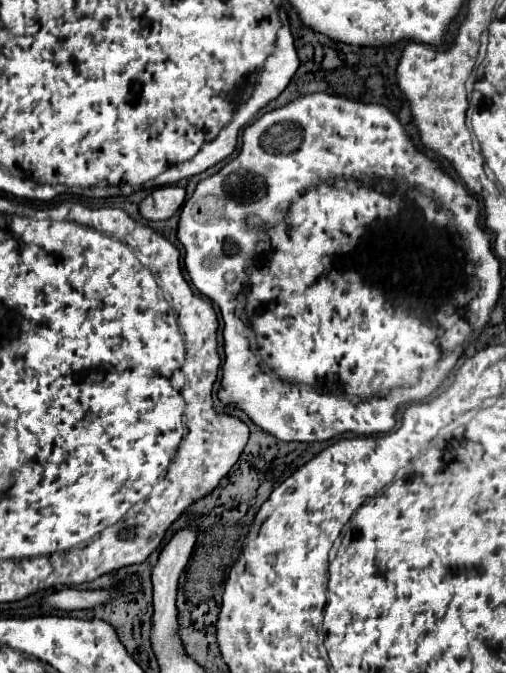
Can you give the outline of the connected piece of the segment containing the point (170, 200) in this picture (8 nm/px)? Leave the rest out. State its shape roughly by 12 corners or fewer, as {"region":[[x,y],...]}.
{"region":[[158,187],[140,203],[150,221],[170,219],[186,199],[184,187]]}

